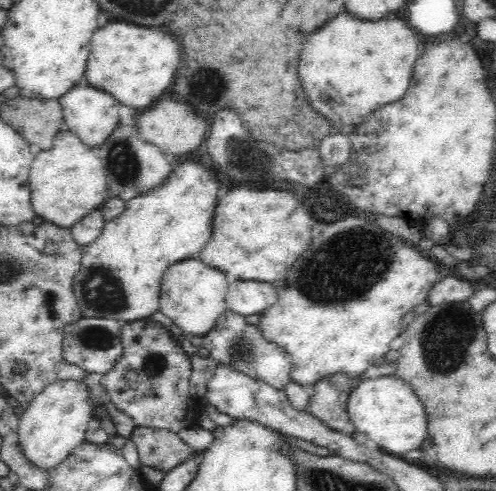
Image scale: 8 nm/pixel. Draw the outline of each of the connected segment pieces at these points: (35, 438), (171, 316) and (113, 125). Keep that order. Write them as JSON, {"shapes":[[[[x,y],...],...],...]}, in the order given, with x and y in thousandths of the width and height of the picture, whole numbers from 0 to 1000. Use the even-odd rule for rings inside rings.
{"shapes":[[[[113,776],[85,792],[38,845],[34,910],[52,945],[77,957],[109,957],[171,898],[181,859],[173,786]]],[[[401,527],[349,538],[327,562],[321,633],[381,690],[415,686],[440,648],[458,635],[454,621],[462,568],[438,550],[411,542]]],[[[153,175],[139,191],[119,202],[125,218],[125,238],[131,251],[129,263],[153,275],[169,297],[194,308],[206,301],[206,293],[242,261],[242,210],[220,191],[204,183]]]]}

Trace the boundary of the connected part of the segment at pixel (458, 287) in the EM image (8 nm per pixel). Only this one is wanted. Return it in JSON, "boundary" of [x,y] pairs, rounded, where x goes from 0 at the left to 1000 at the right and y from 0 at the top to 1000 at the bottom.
{"boundary":[[[895,556],[867,589],[861,611],[871,621],[946,613],[964,591],[968,591],[968,580],[960,572]]]}

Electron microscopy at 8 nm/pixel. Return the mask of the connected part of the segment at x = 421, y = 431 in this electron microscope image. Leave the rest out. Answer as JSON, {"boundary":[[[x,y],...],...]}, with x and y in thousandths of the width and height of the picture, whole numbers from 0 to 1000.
{"boundary":[[[798,764],[734,768],[720,776],[702,798],[698,839],[720,880],[738,888],[742,906],[770,921],[804,929],[843,912],[859,888],[859,847],[851,823],[815,772]]]}

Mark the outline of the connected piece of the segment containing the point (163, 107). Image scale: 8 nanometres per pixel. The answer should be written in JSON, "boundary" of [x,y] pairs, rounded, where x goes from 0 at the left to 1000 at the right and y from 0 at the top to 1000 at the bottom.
{"boundary":[[[315,208],[306,224],[286,226],[274,267],[286,289],[317,297],[331,314],[347,318],[391,314],[421,275],[419,253],[407,240],[391,236],[387,220],[375,220],[371,212],[359,208]]]}

